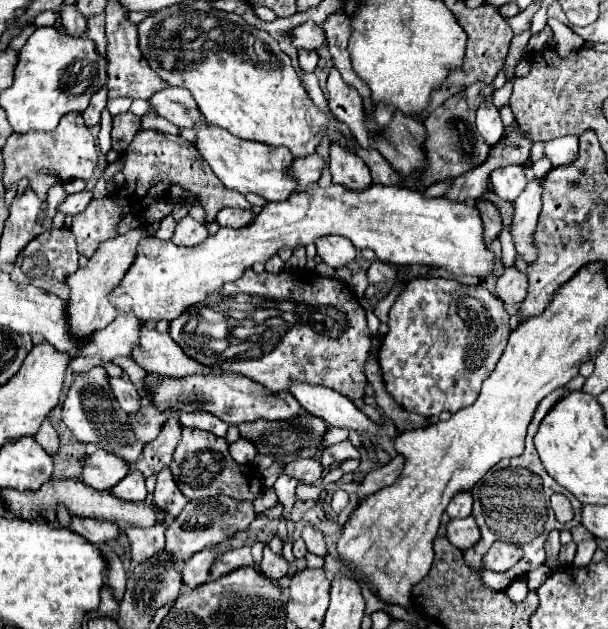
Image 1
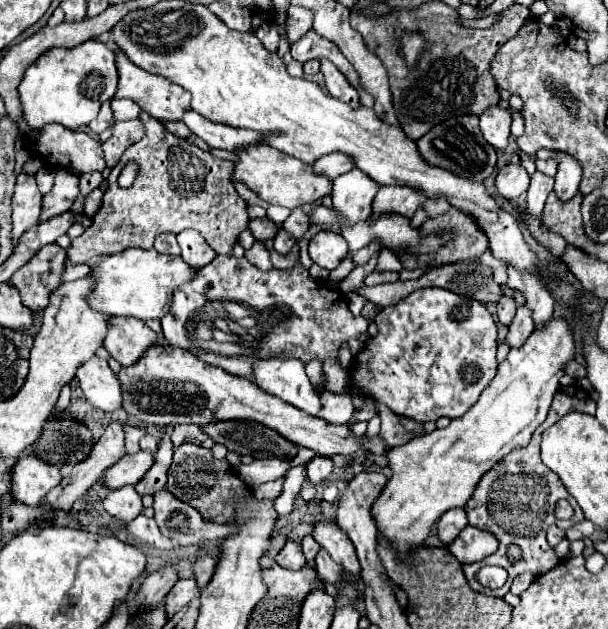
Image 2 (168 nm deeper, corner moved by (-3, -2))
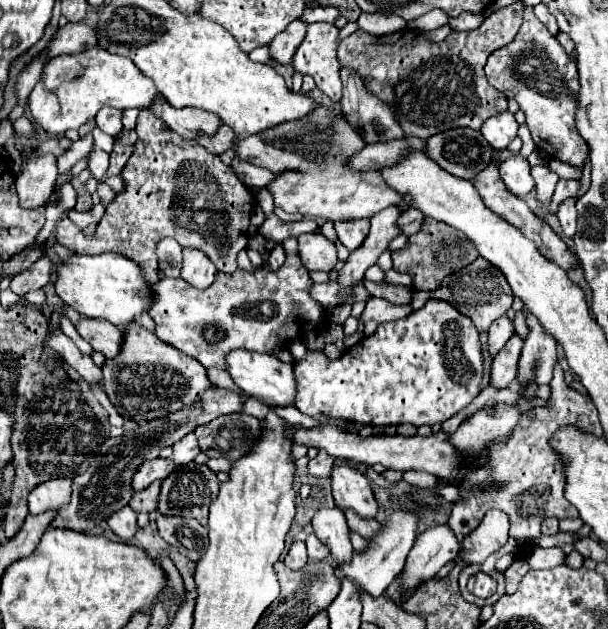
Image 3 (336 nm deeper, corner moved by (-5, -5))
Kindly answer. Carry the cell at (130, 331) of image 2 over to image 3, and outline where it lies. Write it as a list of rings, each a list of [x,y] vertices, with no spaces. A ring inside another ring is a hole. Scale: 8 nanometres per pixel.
[[[82,319],[76,325],[78,333],[90,341],[90,345],[104,353],[108,359],[116,357],[118,351],[122,351],[122,341],[124,341],[124,329],[110,325],[110,321],[98,321],[98,319]]]

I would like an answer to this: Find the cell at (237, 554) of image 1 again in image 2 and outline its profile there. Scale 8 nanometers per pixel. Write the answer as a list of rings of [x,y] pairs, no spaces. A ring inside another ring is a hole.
[[[200,556],[196,562],[194,562],[194,570],[192,570],[192,576],[198,584],[198,588],[204,588],[208,584],[208,578],[212,578],[212,570],[216,568],[216,558],[214,556]]]

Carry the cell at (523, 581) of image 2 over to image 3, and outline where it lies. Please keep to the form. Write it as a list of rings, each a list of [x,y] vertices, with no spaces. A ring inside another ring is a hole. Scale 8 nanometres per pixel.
[[[514,561],[508,569],[506,569],[506,593],[516,593],[518,585],[522,581],[522,577],[528,573],[528,563],[526,561]]]

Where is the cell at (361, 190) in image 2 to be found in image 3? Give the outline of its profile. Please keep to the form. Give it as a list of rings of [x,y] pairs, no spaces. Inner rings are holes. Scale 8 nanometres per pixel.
[[[354,219],[354,221],[336,221],[334,223],[338,239],[350,249],[354,251],[356,247],[362,245],[362,241],[368,235],[370,229],[370,219]]]

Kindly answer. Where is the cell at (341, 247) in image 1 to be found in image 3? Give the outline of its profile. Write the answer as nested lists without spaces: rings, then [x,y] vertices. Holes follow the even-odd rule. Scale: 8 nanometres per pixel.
[[[306,233],[298,237],[300,259],[308,269],[330,273],[338,263],[336,243],[326,239],[322,233]]]

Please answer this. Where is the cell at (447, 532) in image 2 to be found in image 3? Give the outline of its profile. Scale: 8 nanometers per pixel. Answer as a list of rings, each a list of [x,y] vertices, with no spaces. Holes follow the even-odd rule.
[[[436,525],[424,531],[408,553],[402,573],[402,589],[414,591],[422,581],[432,579],[448,561],[458,555],[458,551],[460,543],[450,525]]]

